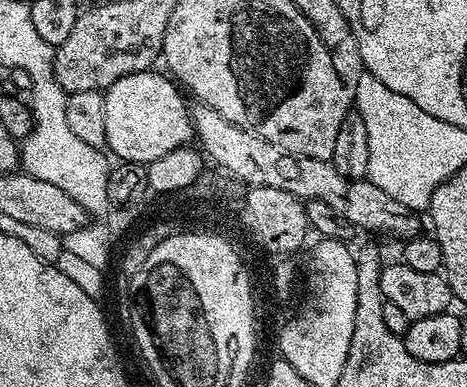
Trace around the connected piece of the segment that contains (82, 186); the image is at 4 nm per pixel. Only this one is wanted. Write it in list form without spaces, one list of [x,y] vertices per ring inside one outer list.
[[[37,71],[37,75],[41,75],[41,79],[37,79],[31,90],[33,128],[28,137],[20,140],[20,166],[24,174],[63,189],[63,193],[67,193],[67,197],[75,197],[90,216],[97,217],[111,207],[107,195],[111,163],[105,160],[104,150],[79,141],[67,126],[67,92],[61,87],[53,87],[57,79],[45,79],[45,71]]]

